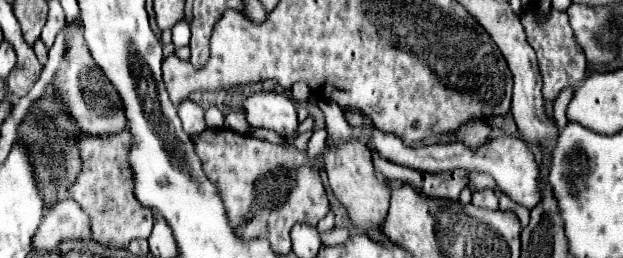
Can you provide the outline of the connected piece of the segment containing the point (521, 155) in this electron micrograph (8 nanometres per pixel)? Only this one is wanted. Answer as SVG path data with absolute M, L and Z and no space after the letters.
M318 100L320 110L326 114L326 126L328 126L328 138L330 140L350 140L356 138L360 142L370 142L380 156L388 158L390 162L414 168L414 170L422 170L422 172L442 172L442 170L454 170L454 168L464 168L470 172L484 172L490 174L500 192L508 194L516 204L522 204L526 208L534 208L542 196L540 196L540 168L534 160L534 154L530 152L530 148L526 146L524 140L520 138L512 138L512 136L502 136L496 138L492 142L482 144L480 148L468 148L460 142L454 144L444 144L444 146L406 146L398 136L388 136L384 132L374 130L364 130L364 128L350 128L348 122L344 120L344 114L340 112L338 104L332 104L330 100Z

